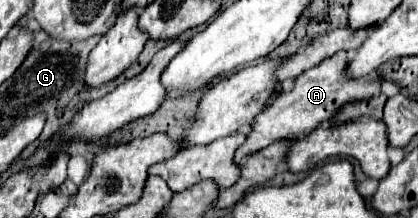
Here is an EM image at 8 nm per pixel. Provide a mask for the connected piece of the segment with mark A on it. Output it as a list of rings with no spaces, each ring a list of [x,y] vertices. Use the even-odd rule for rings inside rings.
[[[337,52],[335,56],[319,62],[317,66],[305,70],[293,84],[291,90],[283,90],[277,94],[277,98],[253,120],[251,132],[247,134],[247,142],[243,142],[237,152],[235,152],[235,164],[239,164],[245,156],[263,150],[265,146],[277,142],[277,140],[287,140],[287,138],[301,138],[309,134],[313,128],[317,128],[321,122],[333,118],[333,114],[347,102],[353,100],[363,100],[369,96],[379,94],[381,80],[363,80],[363,78],[349,78],[345,74],[347,68],[347,54]]]

